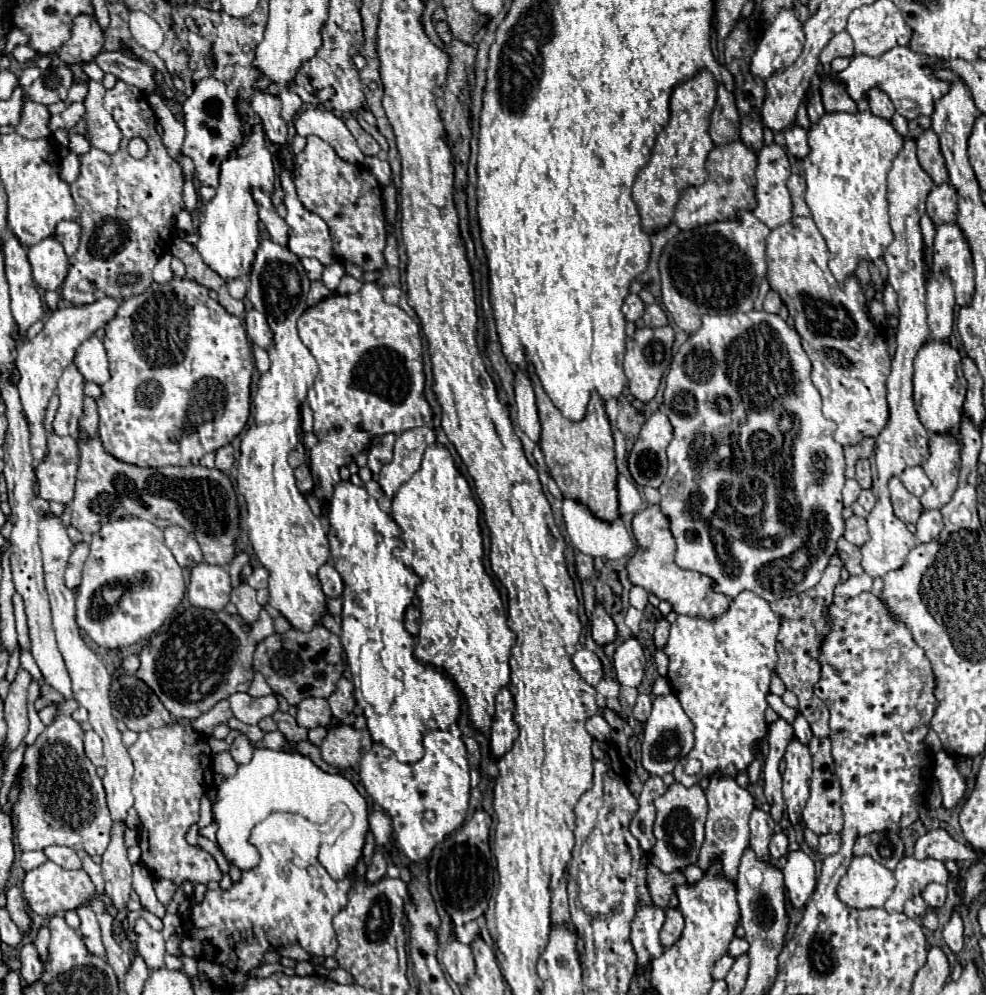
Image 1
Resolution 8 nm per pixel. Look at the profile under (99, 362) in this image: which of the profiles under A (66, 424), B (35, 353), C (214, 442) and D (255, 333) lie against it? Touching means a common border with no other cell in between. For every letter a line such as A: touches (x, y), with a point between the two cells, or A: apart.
A: touches (79, 371)
B: touches (79, 346)
C: touches (108, 364)
D: apart

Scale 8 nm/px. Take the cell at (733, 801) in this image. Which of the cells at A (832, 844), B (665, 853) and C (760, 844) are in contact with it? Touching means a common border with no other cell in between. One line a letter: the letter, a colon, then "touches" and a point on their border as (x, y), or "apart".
A: apart
B: touches (704, 826)
C: touches (749, 827)

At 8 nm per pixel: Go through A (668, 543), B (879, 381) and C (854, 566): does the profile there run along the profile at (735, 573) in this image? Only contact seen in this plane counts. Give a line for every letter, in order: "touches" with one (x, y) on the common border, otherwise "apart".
A: touches (686, 568)
B: touches (817, 389)
C: touches (836, 544)

